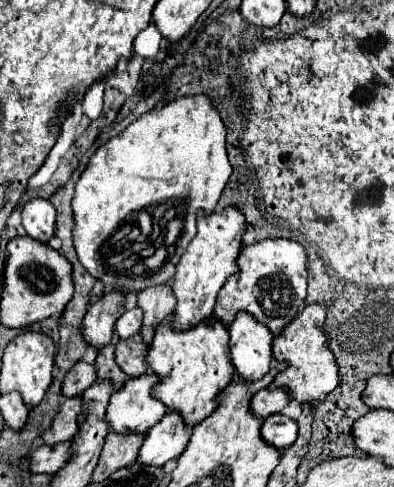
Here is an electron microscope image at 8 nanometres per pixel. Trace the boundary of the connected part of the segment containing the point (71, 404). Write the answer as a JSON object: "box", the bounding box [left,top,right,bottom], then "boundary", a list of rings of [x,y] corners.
{"box":[43,397,83,445],"boundary":[[[81,397],[65,399],[65,403],[61,405],[51,429],[43,433],[43,441],[47,445],[53,445],[53,443],[61,443],[61,441],[73,439],[75,433],[77,433],[81,409],[83,409],[83,399]]]}

